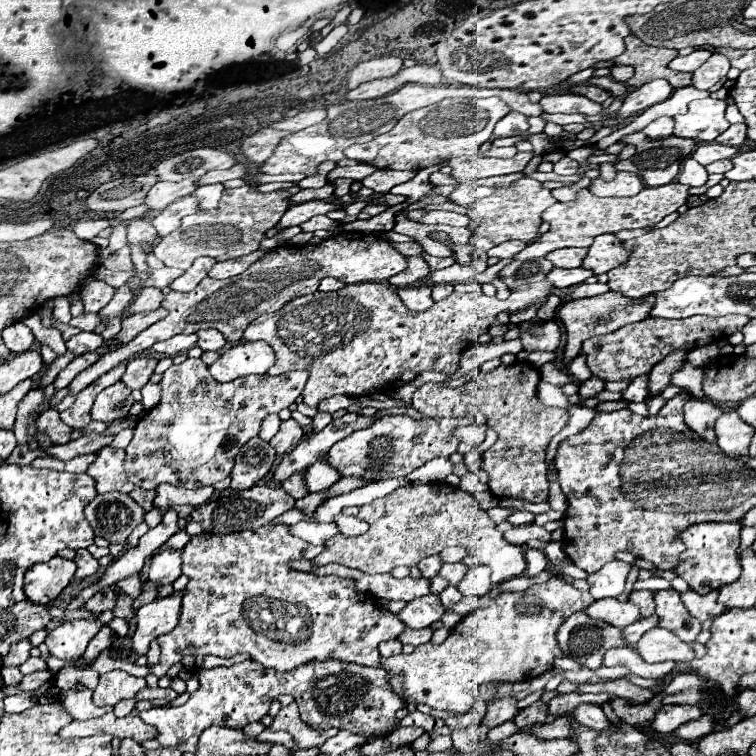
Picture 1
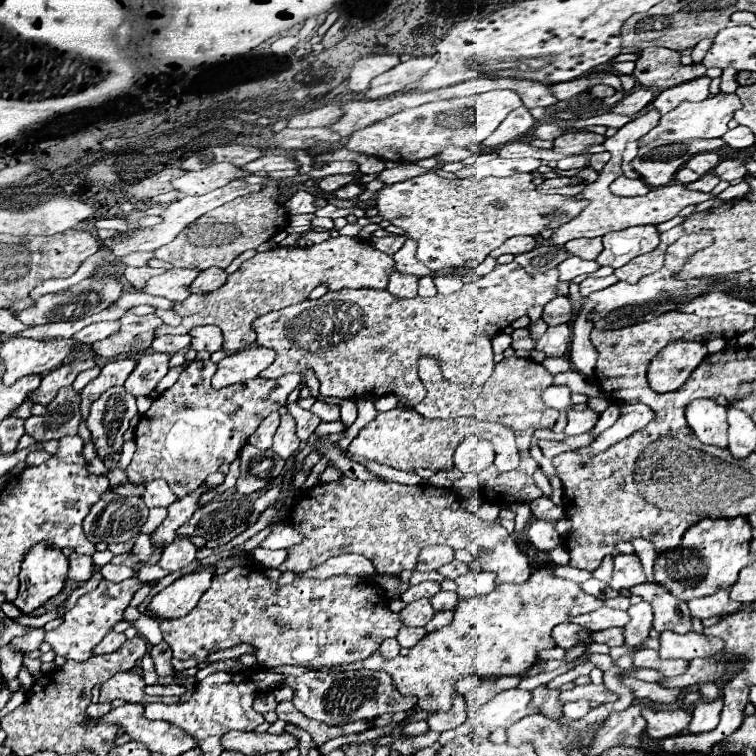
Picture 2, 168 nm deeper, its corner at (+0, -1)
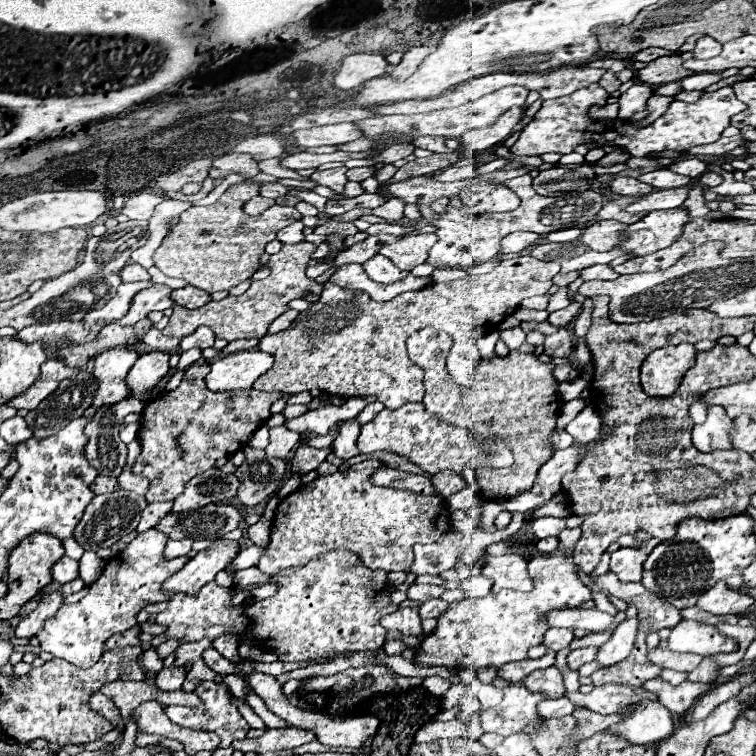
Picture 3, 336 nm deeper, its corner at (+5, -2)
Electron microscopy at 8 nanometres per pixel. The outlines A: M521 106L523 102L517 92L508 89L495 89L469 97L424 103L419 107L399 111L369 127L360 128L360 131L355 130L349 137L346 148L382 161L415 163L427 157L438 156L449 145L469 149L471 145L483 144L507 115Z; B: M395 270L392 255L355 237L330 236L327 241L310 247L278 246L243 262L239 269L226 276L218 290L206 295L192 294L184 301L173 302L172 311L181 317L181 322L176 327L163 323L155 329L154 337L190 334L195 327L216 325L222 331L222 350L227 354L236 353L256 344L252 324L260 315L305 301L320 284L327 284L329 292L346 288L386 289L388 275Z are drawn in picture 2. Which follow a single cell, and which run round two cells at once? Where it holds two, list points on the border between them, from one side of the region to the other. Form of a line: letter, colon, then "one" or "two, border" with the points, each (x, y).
A: one
B: one

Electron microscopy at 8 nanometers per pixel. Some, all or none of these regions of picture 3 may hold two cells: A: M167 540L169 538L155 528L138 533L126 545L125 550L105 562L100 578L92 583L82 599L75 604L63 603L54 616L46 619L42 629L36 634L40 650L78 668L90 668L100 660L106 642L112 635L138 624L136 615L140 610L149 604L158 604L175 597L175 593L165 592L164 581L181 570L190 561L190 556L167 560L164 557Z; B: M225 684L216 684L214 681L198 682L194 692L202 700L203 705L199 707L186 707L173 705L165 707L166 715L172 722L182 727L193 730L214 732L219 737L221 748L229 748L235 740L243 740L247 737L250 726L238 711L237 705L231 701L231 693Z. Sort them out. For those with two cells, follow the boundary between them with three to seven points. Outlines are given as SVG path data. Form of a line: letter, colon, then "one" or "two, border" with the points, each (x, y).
A: one
B: one

